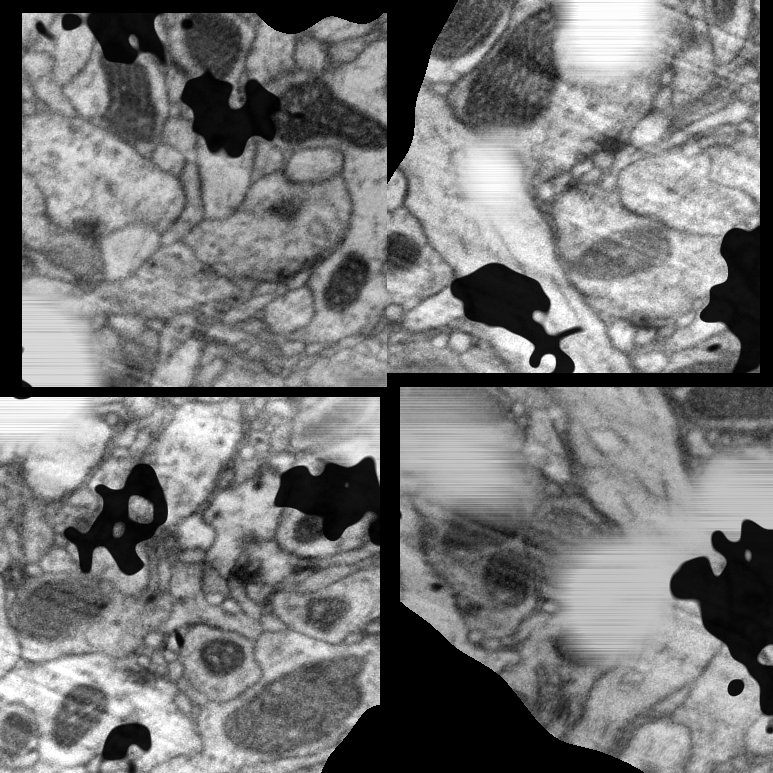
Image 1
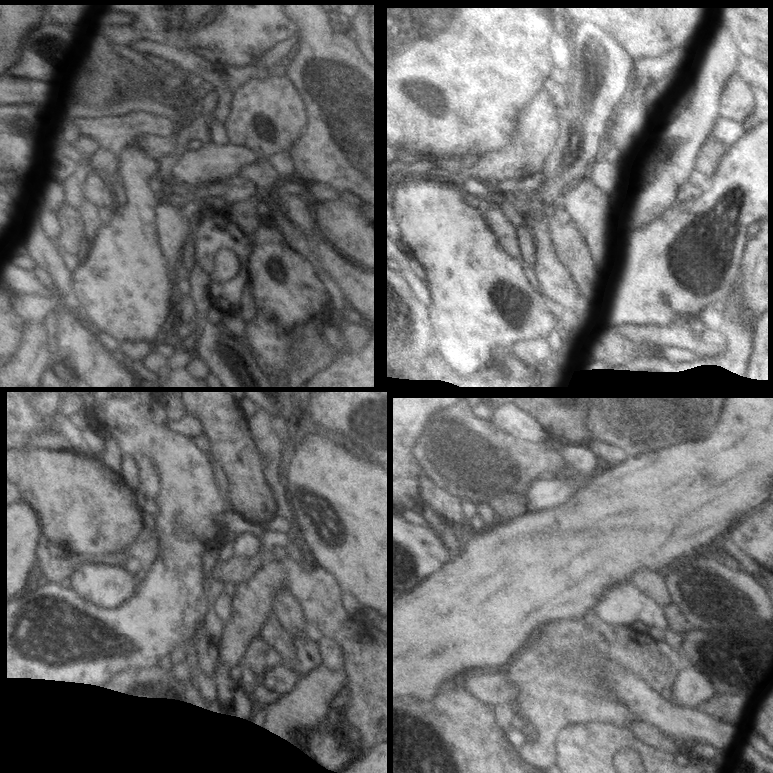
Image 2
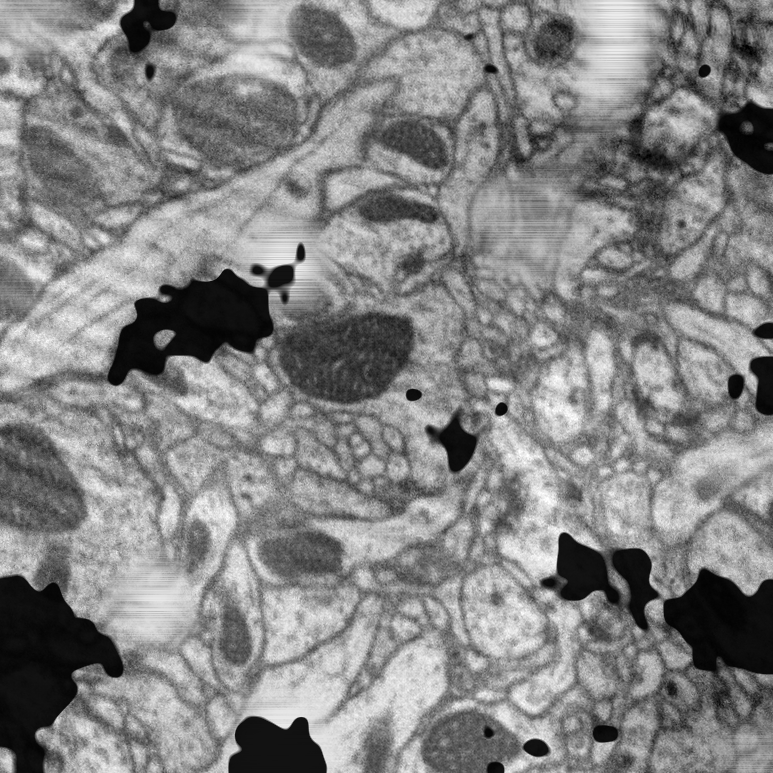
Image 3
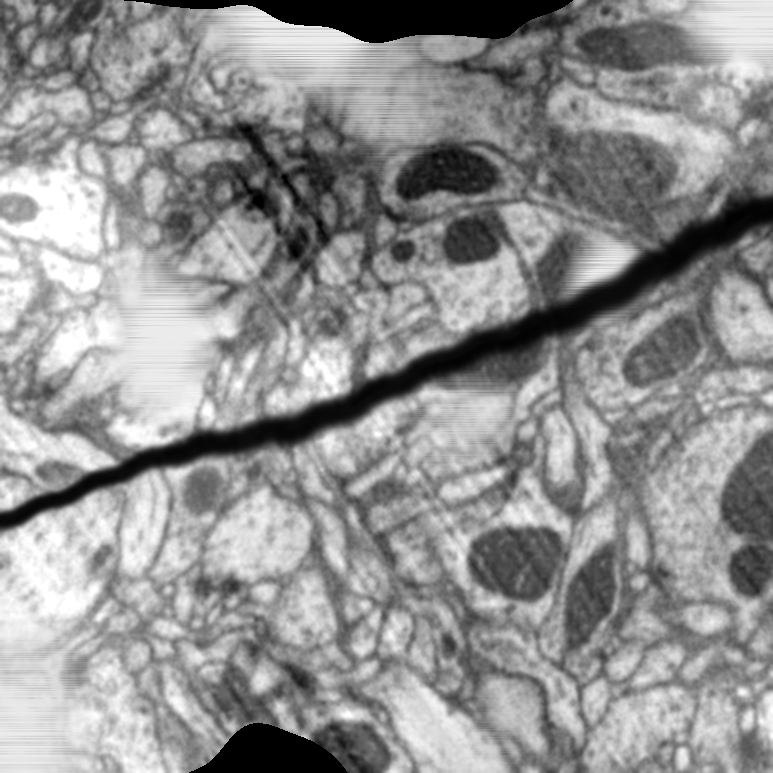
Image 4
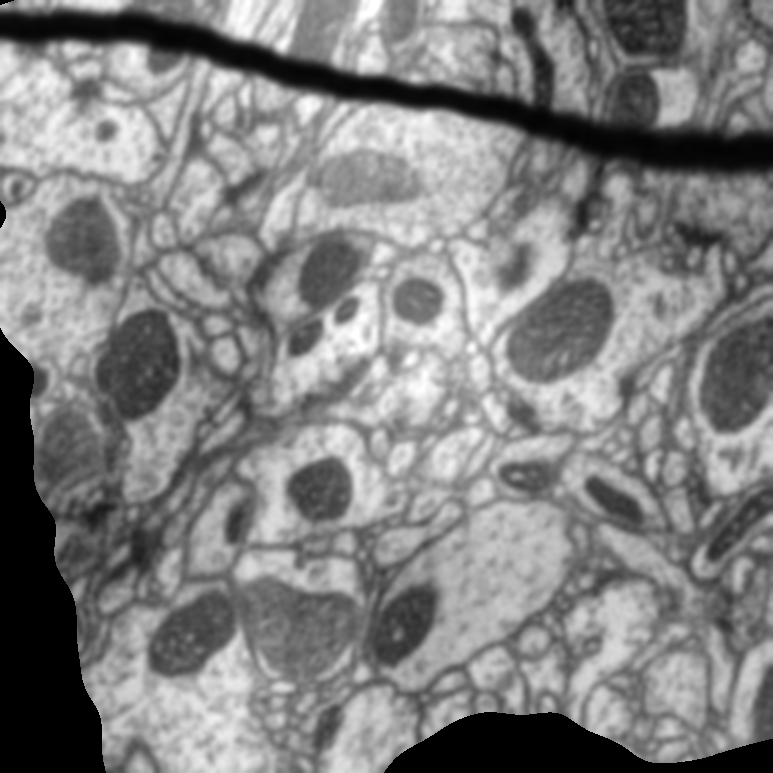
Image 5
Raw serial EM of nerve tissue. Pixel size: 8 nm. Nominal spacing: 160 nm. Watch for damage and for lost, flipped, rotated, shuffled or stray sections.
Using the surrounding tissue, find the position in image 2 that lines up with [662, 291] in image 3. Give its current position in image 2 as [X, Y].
[235, 183]

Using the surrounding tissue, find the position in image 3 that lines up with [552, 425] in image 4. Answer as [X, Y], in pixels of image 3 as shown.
[257, 431]

